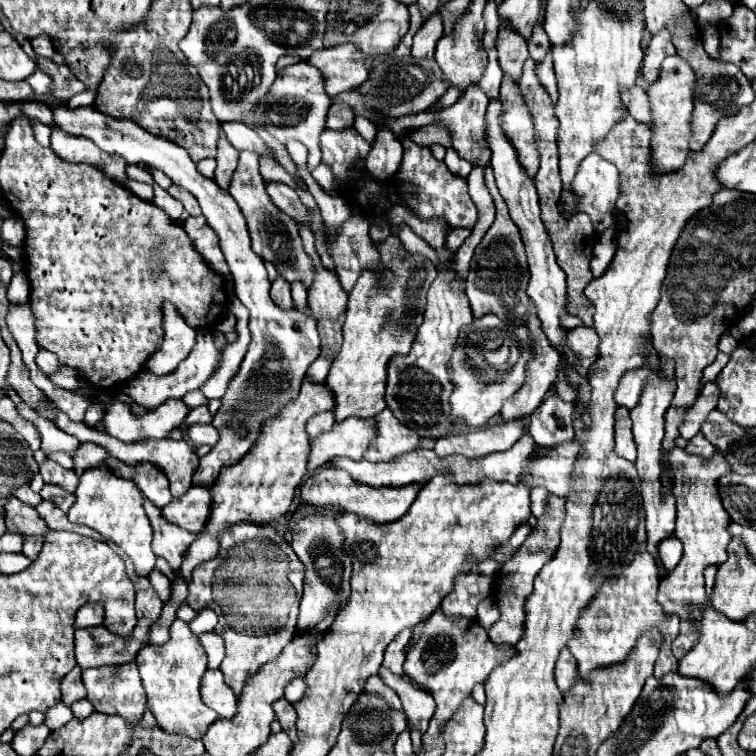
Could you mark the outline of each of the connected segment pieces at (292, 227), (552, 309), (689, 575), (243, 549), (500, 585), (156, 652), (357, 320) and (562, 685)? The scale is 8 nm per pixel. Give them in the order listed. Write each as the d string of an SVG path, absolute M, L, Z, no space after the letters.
M240 152L240 162L238 162L238 168L234 172L228 192L238 202L240 210L248 222L248 232L252 238L254 252L258 256L262 256L264 260L270 260L276 266L278 274L284 276L288 282L304 280L304 284L310 286L312 264L302 248L302 240L298 236L298 226L290 216L286 216L282 210L278 210L274 206L274 202L270 202L270 196L266 194L266 182L258 170L258 154Z
M500 100L490 102L488 114L486 114L486 124L488 124L488 144L492 148L490 166L494 170L496 186L498 186L498 190L500 190L500 194L502 194L506 206L508 206L510 218L520 228L522 242L524 242L526 254L528 254L528 264L530 264L530 274L532 274L530 284L528 284L528 296L532 298L532 302L538 308L538 316L542 320L542 330L548 336L550 344L552 346L564 344L568 330L560 328L560 318L558 316L566 308L566 274L556 264L556 256L552 252L548 232L546 232L546 228L540 220L540 206L538 206L538 194L536 194L536 188L534 188L534 180L522 170L512 144L502 134L502 128L500 128Z
M674 448L668 454L668 462L674 476L674 496L676 496L676 532L674 536L684 544L684 554L678 566L666 574L660 582L658 602L668 614L686 616L688 606L700 604L704 610L706 594L704 594L704 568L710 564L722 564L728 558L728 542L732 534L728 532L730 516L726 514L720 494L718 494L718 478L732 472L728 460L720 450L716 450L714 458L698 458L684 454L682 448Z
M240 522L222 532L218 558L202 564L188 584L188 604L200 612L210 608L218 616L214 632L224 638L226 656L220 664L226 684L238 696L248 676L262 664L278 658L294 638L298 604L302 598L304 566L290 548L288 540L270 524L254 526Z
M550 496L550 506L546 510L546 514L542 514L542 518L538 520L538 524L532 528L530 536L524 540L524 544L516 550L516 554L502 564L502 568L498 570L498 574L494 576L494 598L498 602L500 608L500 618L498 622L494 622L488 630L488 636L492 642L502 644L516 644L522 636L522 622L524 622L524 604L528 594L532 592L532 584L536 574L542 570L542 566L554 556L554 550L558 548L560 542L560 526L564 520L564 498L560 496Z
M176 620L172 624L170 640L166 644L144 646L136 656L136 664L148 696L148 710L164 732L186 734L196 740L202 738L208 726L220 718L200 698L200 680L206 672L206 652L186 622Z
M390 234L390 238L380 242L376 248L384 268L394 274L394 282L388 284L378 278L378 274L360 274L358 282L348 294L342 350L326 378L326 386L330 386L336 400L336 422L350 416L376 416L386 408L386 362L390 362L390 356L402 356L410 352L418 326L422 324L426 292L438 274L434 264L426 262L422 254L406 252L396 234Z
M562 648L560 650L560 658L556 662L556 670L554 670L554 676L556 676L556 684L562 692L570 690L576 682L576 662L574 662L574 656L570 654L568 648Z

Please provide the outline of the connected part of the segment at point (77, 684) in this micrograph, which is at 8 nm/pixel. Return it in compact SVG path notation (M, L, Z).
M76 666L72 672L68 672L62 680L62 702L70 706L76 700L86 698L86 688L82 684L82 670Z

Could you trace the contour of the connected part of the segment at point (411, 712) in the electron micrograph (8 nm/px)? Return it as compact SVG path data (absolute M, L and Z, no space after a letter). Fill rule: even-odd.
M386 668L380 670L380 676L384 678L384 682L396 690L396 694L402 700L404 712L410 718L410 724L416 726L422 734L426 732L426 726L430 722L430 718L434 716L434 698L430 698L428 692L422 692L418 688L412 688L410 684L406 684L400 676L388 672Z

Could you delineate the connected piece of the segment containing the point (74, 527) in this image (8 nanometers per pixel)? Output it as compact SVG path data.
M48 500L40 502L40 504L36 506L36 512L40 514L40 518L46 522L46 526L48 526L50 530L68 530L68 532L86 534L86 536L90 536L90 538L92 538L92 532L94 532L92 528L70 522L70 520L68 520L68 516L66 516L58 506L54 506L54 504L52 504L52 502L48 502Z

